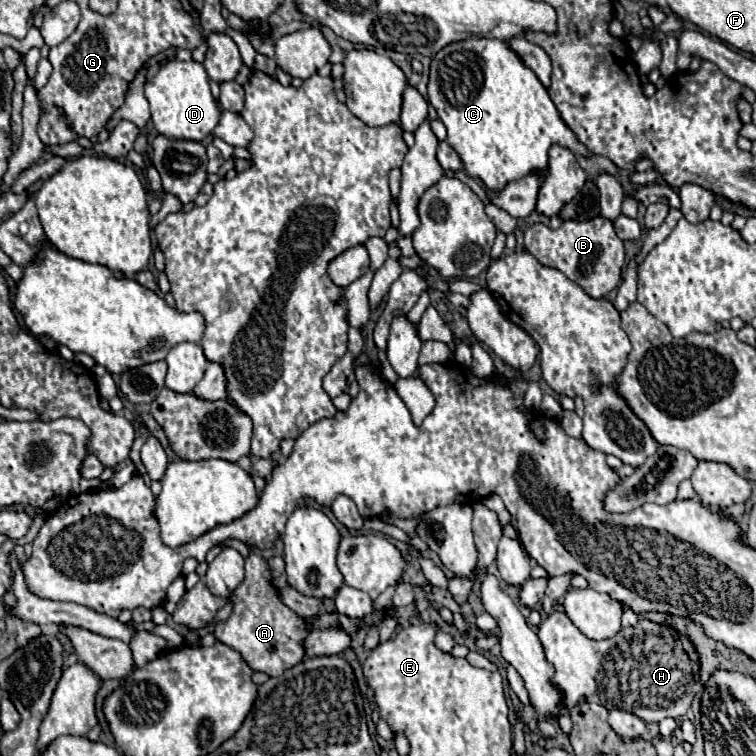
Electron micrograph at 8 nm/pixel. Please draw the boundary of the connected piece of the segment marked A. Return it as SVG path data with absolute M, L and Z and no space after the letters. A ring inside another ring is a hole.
M250 554L246 558L246 578L230 598L234 600L234 612L226 622L216 626L214 636L218 642L240 652L254 672L264 672L268 676L280 676L280 672L302 662L302 640L308 632L304 632L304 624L296 620L298 614L282 604L278 590L272 584L272 574L266 560L258 554Z

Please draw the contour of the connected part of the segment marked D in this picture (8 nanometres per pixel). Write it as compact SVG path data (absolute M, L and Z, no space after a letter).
M170 60L168 64L164 64L158 74L146 84L144 96L150 104L154 128L168 138L200 142L208 134L212 134L212 130L216 128L216 120L220 118L220 108L216 106L210 92L208 74L204 66L194 60Z

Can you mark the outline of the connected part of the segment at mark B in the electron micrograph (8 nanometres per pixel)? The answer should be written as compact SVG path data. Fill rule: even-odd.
M602 216L586 222L566 220L558 230L552 230L544 224L532 224L524 232L524 250L530 252L542 266L560 270L592 298L604 298L620 284L622 266L626 262L622 240L616 236L612 222Z

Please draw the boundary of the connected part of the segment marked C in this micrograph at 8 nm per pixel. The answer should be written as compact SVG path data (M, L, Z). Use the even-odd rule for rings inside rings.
M462 40L456 44L448 44L448 48L442 48L434 56L430 66L428 100L436 108L438 118L446 124L446 140L458 152L460 160L464 162L464 170L472 178L482 180L486 188L490 188L490 192L500 192L508 182L544 168L548 164L548 150L552 144L560 144L576 156L590 156L588 148L560 118L560 112L550 100L548 90L540 84L536 74L526 68L524 62L508 48L504 40Z

